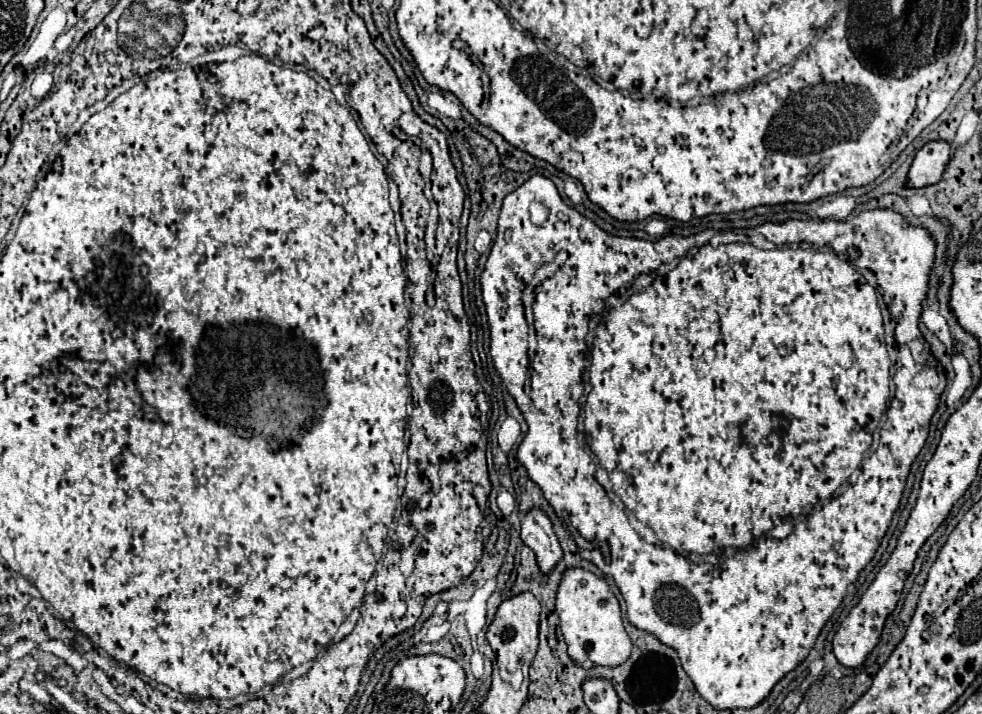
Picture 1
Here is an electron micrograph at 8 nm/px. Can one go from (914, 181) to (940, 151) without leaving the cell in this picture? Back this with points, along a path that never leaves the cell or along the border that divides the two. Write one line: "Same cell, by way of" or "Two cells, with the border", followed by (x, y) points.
Same cell, by way of (924, 167)

